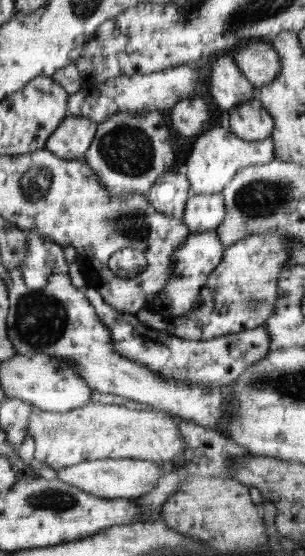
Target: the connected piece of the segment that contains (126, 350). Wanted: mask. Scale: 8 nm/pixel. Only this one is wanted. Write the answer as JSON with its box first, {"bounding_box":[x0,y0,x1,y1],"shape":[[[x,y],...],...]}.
{"bounding_box":[70,262,272,390],"shape":[[[79,262],[70,265],[70,278],[73,285],[82,290],[95,306],[101,322],[110,328],[115,350],[127,358],[134,359],[135,362],[141,362],[143,366],[149,366],[155,374],[163,374],[163,378],[167,380],[187,380],[193,384],[199,382],[203,386],[209,386],[211,390],[224,388],[270,352],[272,339],[265,325],[207,341],[179,338],[177,335],[169,335],[165,329],[141,329],[133,313],[118,311],[102,297],[102,293],[91,284]]]}

